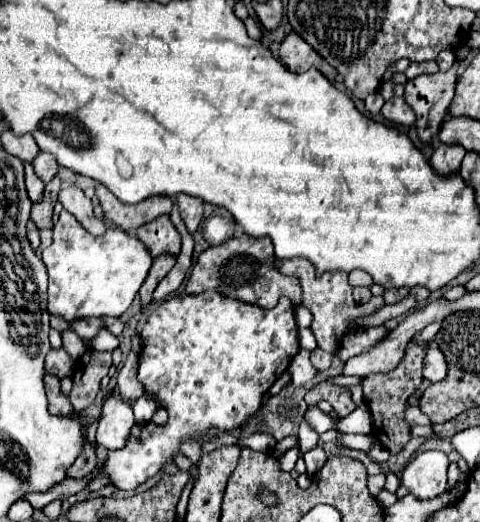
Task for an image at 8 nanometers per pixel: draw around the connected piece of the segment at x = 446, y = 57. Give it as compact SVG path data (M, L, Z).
M441 51L437 55L437 65L439 65L441 71L449 71L453 67L453 63L455 63L455 53L453 51Z

